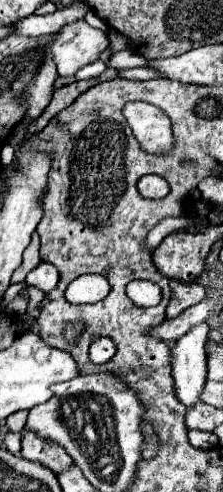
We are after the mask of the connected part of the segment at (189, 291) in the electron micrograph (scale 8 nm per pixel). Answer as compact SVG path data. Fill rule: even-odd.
M170 279L170 289L172 289L172 299L170 299L170 305L166 309L166 315L168 317L180 315L186 307L200 303L204 299L204 295L206 295L204 293L204 287L200 287L194 281L184 283L184 281Z

